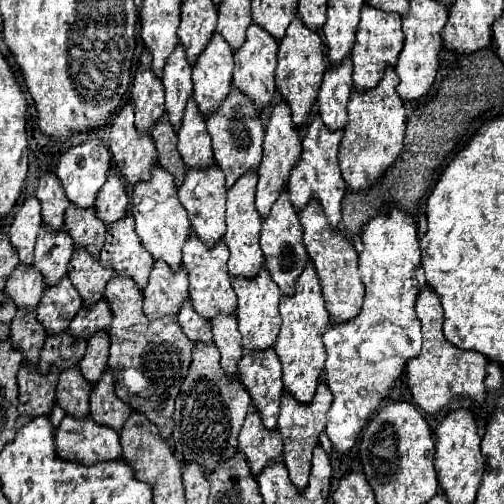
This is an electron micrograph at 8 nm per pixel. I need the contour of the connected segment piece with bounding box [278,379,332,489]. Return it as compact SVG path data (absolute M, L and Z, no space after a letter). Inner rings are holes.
M320 379L318 387L316 387L316 393L314 393L314 399L310 403L300 403L288 391L282 393L282 399L280 399L280 415L278 415L278 429L280 429L282 439L284 439L282 459L284 459L284 465L288 467L290 481L298 489L304 489L308 485L312 449L318 443L320 431L326 427L326 411L330 409L330 403L332 403L332 395L330 395L328 385L326 385L324 379Z

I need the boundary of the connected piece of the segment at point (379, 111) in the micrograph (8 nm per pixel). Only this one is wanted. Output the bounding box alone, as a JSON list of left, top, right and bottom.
[338,67,406,191]

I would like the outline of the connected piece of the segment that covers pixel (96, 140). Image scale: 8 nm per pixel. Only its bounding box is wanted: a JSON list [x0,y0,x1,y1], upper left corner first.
[56,129,110,209]

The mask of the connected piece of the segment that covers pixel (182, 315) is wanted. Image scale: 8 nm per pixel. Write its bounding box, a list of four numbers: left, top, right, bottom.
[178,299,212,343]

